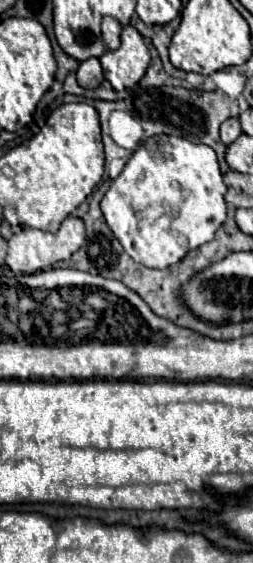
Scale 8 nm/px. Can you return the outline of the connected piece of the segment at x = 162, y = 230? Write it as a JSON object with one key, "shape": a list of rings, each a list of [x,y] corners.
{"shape":[[[151,136],[147,138],[129,158],[123,172],[113,180],[111,188],[101,200],[101,210],[107,226],[113,230],[115,238],[121,242],[125,252],[139,264],[147,268],[167,268],[179,262],[189,250],[195,250],[213,240],[217,228],[225,222],[225,192],[227,186],[221,178],[217,154],[205,144],[193,144],[179,136]]]}

